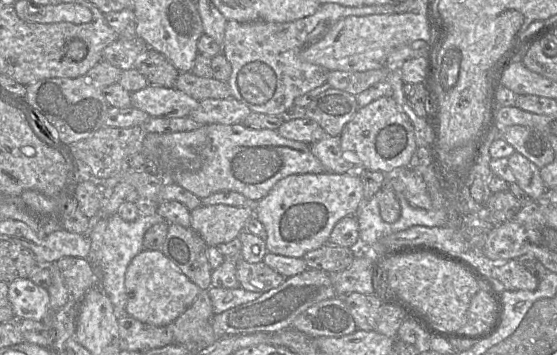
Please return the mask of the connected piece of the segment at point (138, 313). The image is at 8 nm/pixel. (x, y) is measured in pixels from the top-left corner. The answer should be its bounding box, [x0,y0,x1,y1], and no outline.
[125,250,200,326]

